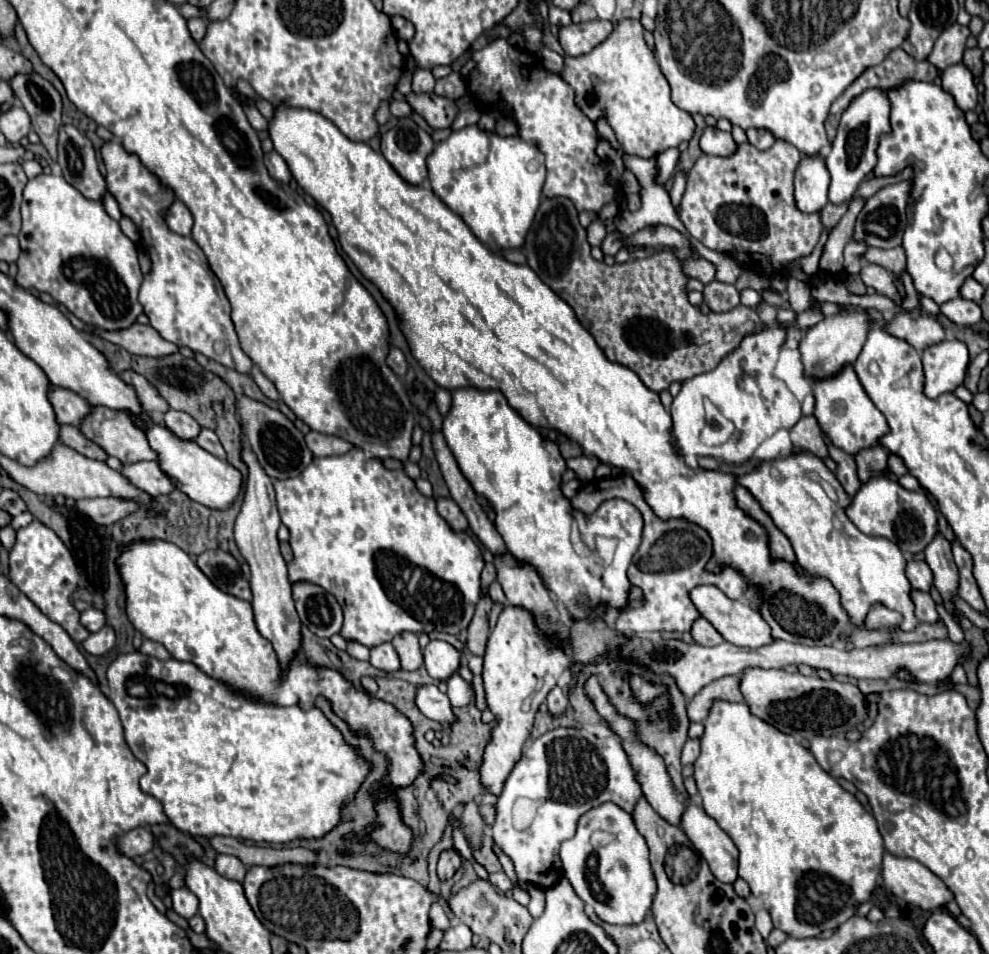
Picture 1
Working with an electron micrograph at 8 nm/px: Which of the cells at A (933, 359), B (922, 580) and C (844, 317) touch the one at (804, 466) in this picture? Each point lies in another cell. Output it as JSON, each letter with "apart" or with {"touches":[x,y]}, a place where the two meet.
{"A":"apart","B":{"touches":[905,573]},"C":"apart"}

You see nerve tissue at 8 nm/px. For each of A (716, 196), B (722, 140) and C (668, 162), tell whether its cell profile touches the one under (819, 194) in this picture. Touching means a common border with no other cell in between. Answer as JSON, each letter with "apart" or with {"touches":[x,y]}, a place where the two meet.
{"A":{"touches":[793,192]},"B":"apart","C":"apart"}

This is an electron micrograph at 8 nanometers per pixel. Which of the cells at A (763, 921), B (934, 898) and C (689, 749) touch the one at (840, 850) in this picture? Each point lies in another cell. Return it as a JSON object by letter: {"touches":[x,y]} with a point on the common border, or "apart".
{"A":{"touches":[769,914]},"B":{"touches":[881,864]},"C":{"touches":[699,751]}}

